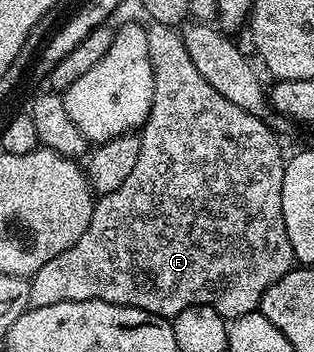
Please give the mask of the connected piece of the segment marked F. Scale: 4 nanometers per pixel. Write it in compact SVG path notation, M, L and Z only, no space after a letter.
M154 22L146 25L147 41L149 42L149 62L153 66L153 80L155 86L153 88L153 106L149 110L149 118L143 124L139 141L141 142L141 155L137 157L137 162L133 165L133 171L129 174L129 178L125 178L125 182L121 186L117 186L117 190L113 190L113 194L105 194L98 197L95 201L95 209L93 210L93 218L89 222L89 226L85 230L85 234L81 234L81 238L77 238L77 242L73 242L73 246L69 246L69 250L64 250L62 254L57 254L57 258L53 258L50 262L45 262L45 266L41 266L41 270L37 270L31 277L31 285L29 286L29 302L31 307L40 308L41 306L53 306L53 302L89 302L90 300L100 300L101 302L109 302L110 304L127 304L131 308L140 308L154 316L162 316L164 318L174 318L177 314L181 314L181 310L185 310L189 306L213 306L213 310L217 310L217 314L221 314L224 320L230 322L241 318L245 314L256 311L261 302L261 298L265 294L265 290L273 282L277 282L277 278L281 278L290 268L296 267L297 258L293 254L293 246L289 246L289 234L285 230L285 214L281 206L281 186L283 185L283 170L285 167L285 155L279 149L280 137L275 134L266 123L259 120L253 114L246 113L240 107L235 106L232 102L222 94L217 94L205 78L201 76L197 67L193 66L193 61L189 58L189 52L185 48L180 29L170 24L157 24Z

